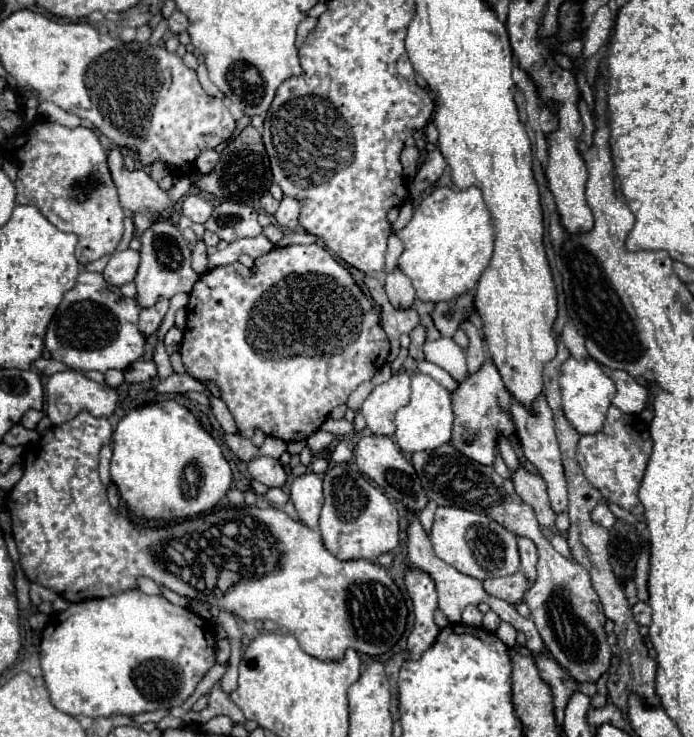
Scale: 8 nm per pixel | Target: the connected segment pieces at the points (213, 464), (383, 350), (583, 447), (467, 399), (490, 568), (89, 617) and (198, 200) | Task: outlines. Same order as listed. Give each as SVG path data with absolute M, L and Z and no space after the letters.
M165 400L151 406L131 410L113 432L113 458L111 458L111 480L115 482L119 496L127 508L141 520L171 524L175 520L195 518L211 512L217 502L227 494L231 486L231 468L223 458L221 446L215 438L205 432L199 420L181 404Z
M309 244L309 246L285 246L285 248L273 248L269 254L259 256L257 262L257 274L251 276L251 270L247 270L247 266L243 266L241 262L229 264L229 266L217 266L209 272L205 272L193 286L191 294L189 294L189 304L187 304L187 326L183 332L183 340L181 340L181 358L183 364L187 368L187 374L197 378L199 382L215 382L215 386L219 388L221 400L227 404L229 412L235 418L237 424L237 434L241 438L253 438L255 430L261 430L267 436L291 442L291 440L307 440L313 432L317 432L321 428L321 424L325 422L325 418L329 416L329 412L339 406L345 404L349 394L361 384L367 382L375 376L375 372L387 362L389 356L389 340L387 334L383 332L383 328L379 326L377 320L377 312L371 304L371 300L359 290L359 286L355 284L355 280L351 278L349 270L345 266L341 266L339 262L335 262L335 258L319 244Z
M611 406L603 430L593 436L581 436L577 446L577 462L583 468L585 478L603 494L607 502L613 502L623 510L641 516L643 506L637 492L645 474L647 460L651 456L651 448L653 442L649 438L647 424L643 424L635 414L625 414Z
M491 360L483 364L483 368L475 374L471 374L459 388L453 392L453 438L451 444L457 446L461 454L467 458L473 458L475 462L481 462L485 466L491 466L495 460L495 446L497 446L497 434L509 436L515 426L507 414L507 408L511 402L509 392L505 390L505 384L493 366Z
M439 506L435 512L435 522L431 530L431 542L435 554L451 564L455 570L473 576L477 580L489 580L497 576L509 576L519 570L519 552L515 534L505 530L493 518L477 512L469 512L455 506Z
M127 590L121 592L117 596L109 596L109 598L95 598L95 600L83 600L77 604L71 604L65 612L55 614L49 622L49 628L43 630L41 636L41 646L39 646L39 654L41 654L41 668L43 668L43 678L45 678L45 686L51 694L53 704L63 710L65 714L71 716L91 716L91 718L101 718L101 716L117 716L117 714L125 714L125 716L135 716L141 712L153 712L159 708L173 708L173 706L181 706L197 688L197 684L203 680L203 676L217 664L217 656L215 656L215 646L217 646L217 638L215 638L215 628L211 622L207 622L205 618L201 618L199 614L183 608L183 606L175 606L169 600L165 600L161 594L155 596L147 596L139 590Z
M185 196L185 204L181 206L181 214L185 214L197 224L205 224L213 210L215 210L213 204L201 196Z

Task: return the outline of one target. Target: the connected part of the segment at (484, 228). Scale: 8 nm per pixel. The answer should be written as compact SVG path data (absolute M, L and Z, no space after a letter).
M435 188L413 212L409 224L397 232L405 250L399 270L411 278L417 298L423 302L443 302L473 290L491 262L493 226L481 190Z

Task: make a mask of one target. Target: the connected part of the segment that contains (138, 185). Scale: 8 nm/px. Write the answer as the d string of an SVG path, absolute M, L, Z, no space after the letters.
M119 148L109 154L109 168L113 174L113 182L119 190L121 206L131 212L159 214L173 202L179 202L192 185L191 180L183 176L169 192L161 190L159 184L145 170L125 170L123 154Z

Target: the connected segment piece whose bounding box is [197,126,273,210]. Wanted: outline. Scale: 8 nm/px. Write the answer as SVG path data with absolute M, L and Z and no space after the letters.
M247 126L237 138L233 138L229 142L229 146L223 150L221 160L215 166L213 174L201 176L197 180L199 190L205 190L223 200L253 206L255 210L257 210L257 202L261 200L263 194L269 192L271 184L273 184L273 176L271 176L271 168L269 168L269 158L267 158L261 134L253 126Z

